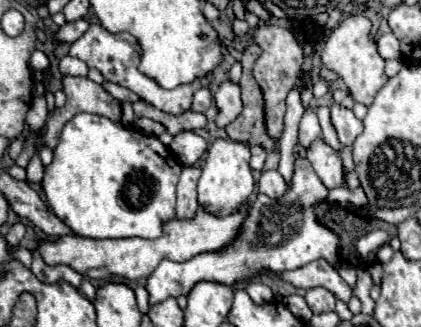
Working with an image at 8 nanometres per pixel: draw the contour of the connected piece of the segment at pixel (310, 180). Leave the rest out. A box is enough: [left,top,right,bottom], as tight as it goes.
[146,159,340,305]

